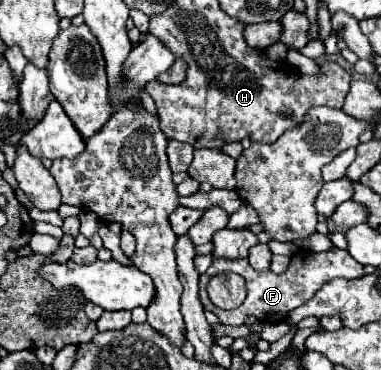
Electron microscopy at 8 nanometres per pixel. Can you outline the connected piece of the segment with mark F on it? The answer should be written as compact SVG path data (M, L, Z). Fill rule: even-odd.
M329 249L329 251L323 251L323 253L313 253L313 251L299 251L291 257L291 263L287 267L285 273L277 275L273 273L271 269L267 271L255 271L247 259L241 259L241 261L213 261L213 265L199 277L199 297L201 297L201 303L207 311L213 311L221 323L225 325L243 325L245 323L245 317L253 315L257 317L261 323L279 323L279 321L285 321L289 317L289 313L297 307L301 307L303 303L307 303L327 281L335 279L335 277L343 277L343 279L357 279L357 277L363 277L365 271L363 267L353 261L353 257L349 257L349 253L345 249ZM221 271L233 271L233 273L239 273L245 283L247 283L247 299L243 301L241 307L237 307L235 311L223 311L223 309L217 309L209 295L207 295L207 283L213 275L219 275Z

